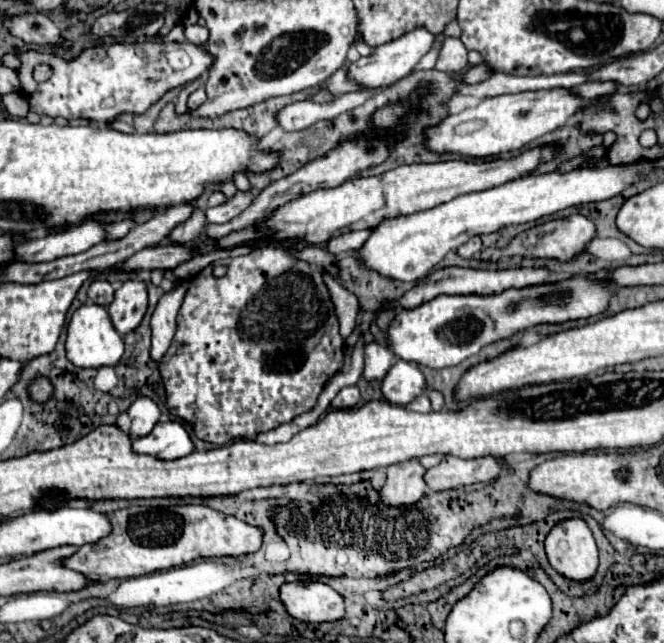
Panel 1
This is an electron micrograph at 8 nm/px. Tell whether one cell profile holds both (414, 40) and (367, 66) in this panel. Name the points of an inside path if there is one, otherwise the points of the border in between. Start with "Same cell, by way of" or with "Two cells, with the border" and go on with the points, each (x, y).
Same cell, by way of (398, 65)

